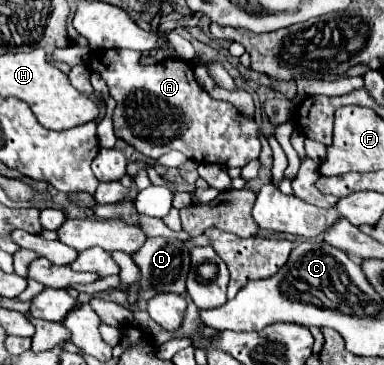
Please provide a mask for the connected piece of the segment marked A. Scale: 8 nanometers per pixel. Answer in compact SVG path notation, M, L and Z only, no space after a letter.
M129 49L93 51L91 69L109 85L109 95L117 101L113 111L115 135L149 159L169 151L181 151L197 163L219 163L221 167L243 167L261 153L259 125L243 117L227 101L217 101L203 91L193 75L193 67L181 59L165 59L153 65L139 65L139 53Z

